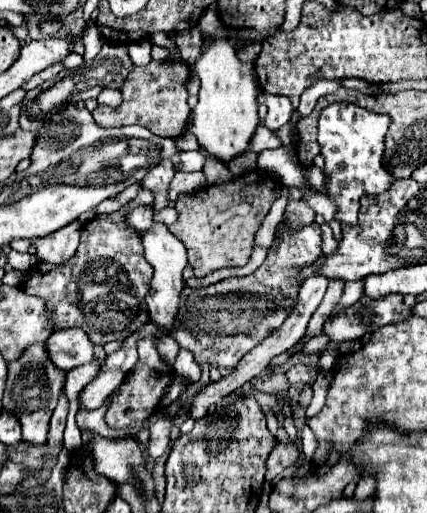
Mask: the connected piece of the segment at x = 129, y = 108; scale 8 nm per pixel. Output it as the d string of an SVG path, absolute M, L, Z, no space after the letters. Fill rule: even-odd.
M152 61L148 67L136 67L136 75L128 79L128 87L124 87L122 97L124 103L116 109L98 105L94 111L94 119L100 127L124 127L124 125L144 125L156 135L162 137L180 137L184 133L184 127L190 117L188 107L188 95L186 95L186 83L188 79L188 65L184 61Z

